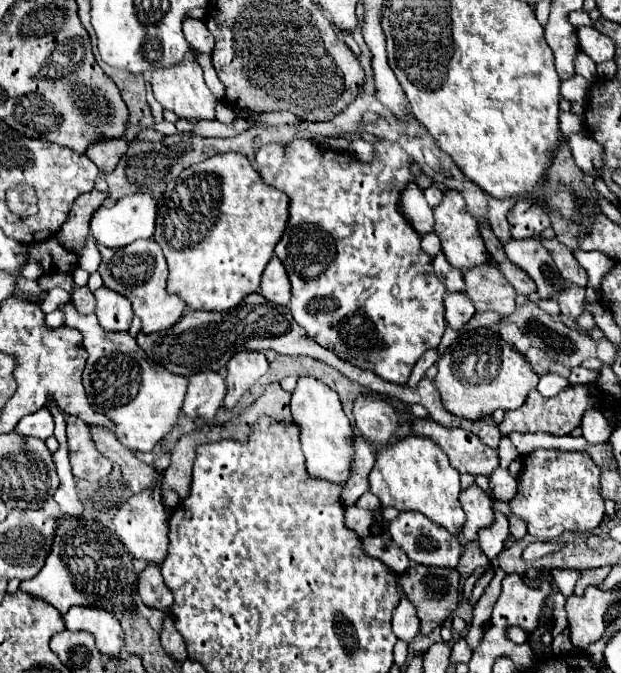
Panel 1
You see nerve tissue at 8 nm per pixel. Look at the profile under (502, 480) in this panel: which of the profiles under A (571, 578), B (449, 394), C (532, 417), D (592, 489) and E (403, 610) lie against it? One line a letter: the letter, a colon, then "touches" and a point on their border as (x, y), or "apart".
A: apart
B: apart
C: apart
D: touches (515, 493)
E: apart

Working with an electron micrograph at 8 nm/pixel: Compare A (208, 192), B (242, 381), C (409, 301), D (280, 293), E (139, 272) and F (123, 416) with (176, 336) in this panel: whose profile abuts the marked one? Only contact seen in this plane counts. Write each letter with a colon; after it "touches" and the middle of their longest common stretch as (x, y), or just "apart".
A: touches (224, 310)
B: touches (240, 352)
C: touches (337, 354)
D: touches (271, 302)
E: touches (164, 328)
F: touches (158, 362)

